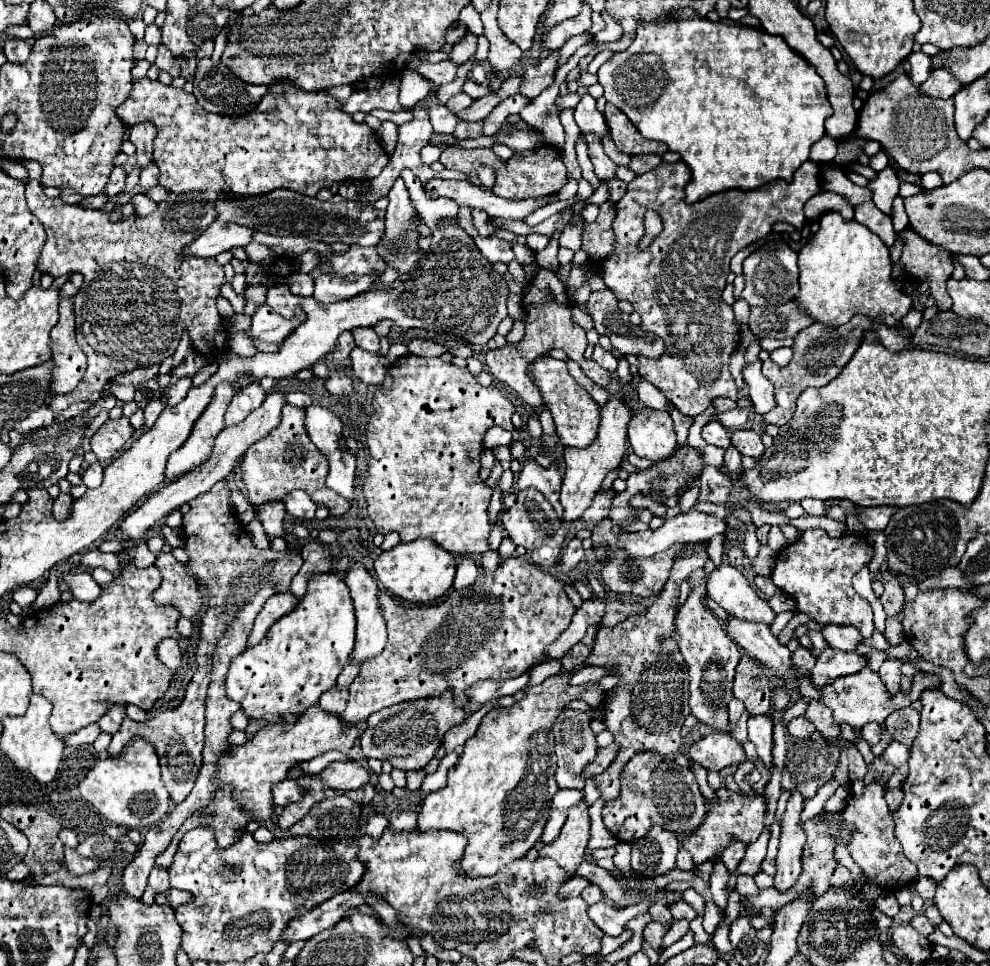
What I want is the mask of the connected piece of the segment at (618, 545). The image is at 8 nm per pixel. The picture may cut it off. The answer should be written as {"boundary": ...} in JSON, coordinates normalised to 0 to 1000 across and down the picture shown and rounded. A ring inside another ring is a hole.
{"boundary":[[[696,527],[694,531],[686,531],[680,537],[672,537],[672,541],[666,548],[652,548],[652,550],[645,550],[645,552],[627,552],[627,554],[619,552],[618,541],[612,535],[604,543],[601,543],[597,560],[599,560],[601,566],[613,564],[613,570],[615,572],[619,572],[623,568],[631,568],[639,577],[658,577],[662,572],[668,572],[668,570],[676,568],[684,560],[688,560],[688,562],[716,560],[720,554],[732,552],[732,548],[734,548],[734,539],[732,537],[726,537],[726,535],[720,535],[720,533],[714,533],[714,531],[706,531],[702,527]]]}

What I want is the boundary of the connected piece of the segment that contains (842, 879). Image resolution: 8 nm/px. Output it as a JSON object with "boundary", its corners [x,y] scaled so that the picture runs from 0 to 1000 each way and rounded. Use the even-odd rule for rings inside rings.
{"boundary":[[[845,895],[837,914],[839,914],[839,918],[854,918],[856,910],[858,910],[858,900],[854,900],[852,895]]]}

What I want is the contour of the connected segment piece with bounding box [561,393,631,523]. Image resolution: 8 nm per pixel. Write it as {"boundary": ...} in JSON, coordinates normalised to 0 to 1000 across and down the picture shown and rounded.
{"boundary":[[[629,407],[615,413],[613,419],[607,421],[607,438],[603,454],[591,465],[571,465],[571,492],[567,502],[567,523],[571,527],[571,541],[583,539],[589,529],[597,523],[599,512],[605,508],[611,492],[625,483],[633,469],[633,438],[637,434],[637,423],[629,417]]]}

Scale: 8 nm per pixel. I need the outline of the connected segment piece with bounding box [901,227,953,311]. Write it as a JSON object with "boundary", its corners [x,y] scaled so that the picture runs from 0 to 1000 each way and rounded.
{"boundary":[[[922,237],[912,239],[914,256],[910,264],[910,272],[916,276],[918,289],[930,293],[932,289],[938,291],[940,307],[946,312],[948,322],[961,320],[961,307],[957,305],[955,293],[963,283],[963,274],[959,270],[959,260],[942,256],[932,245],[924,243]]]}

